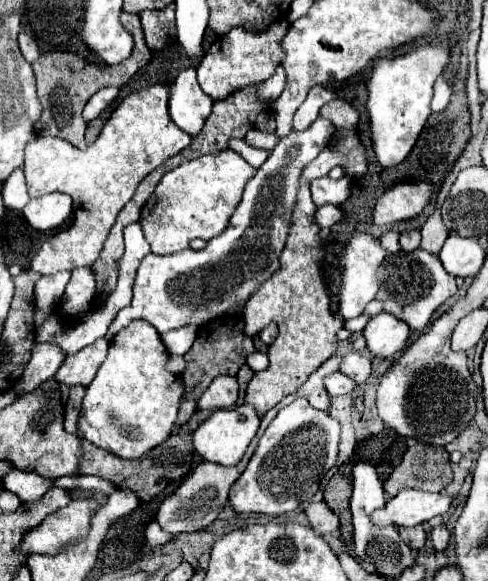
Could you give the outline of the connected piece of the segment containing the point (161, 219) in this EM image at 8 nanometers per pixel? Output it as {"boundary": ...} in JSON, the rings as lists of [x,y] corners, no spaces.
{"boundary":[[[230,149],[186,161],[174,171],[168,171],[140,215],[140,225],[152,253],[172,255],[186,249],[196,237],[212,239],[220,235],[242,199],[244,185],[254,173],[256,169]]]}

